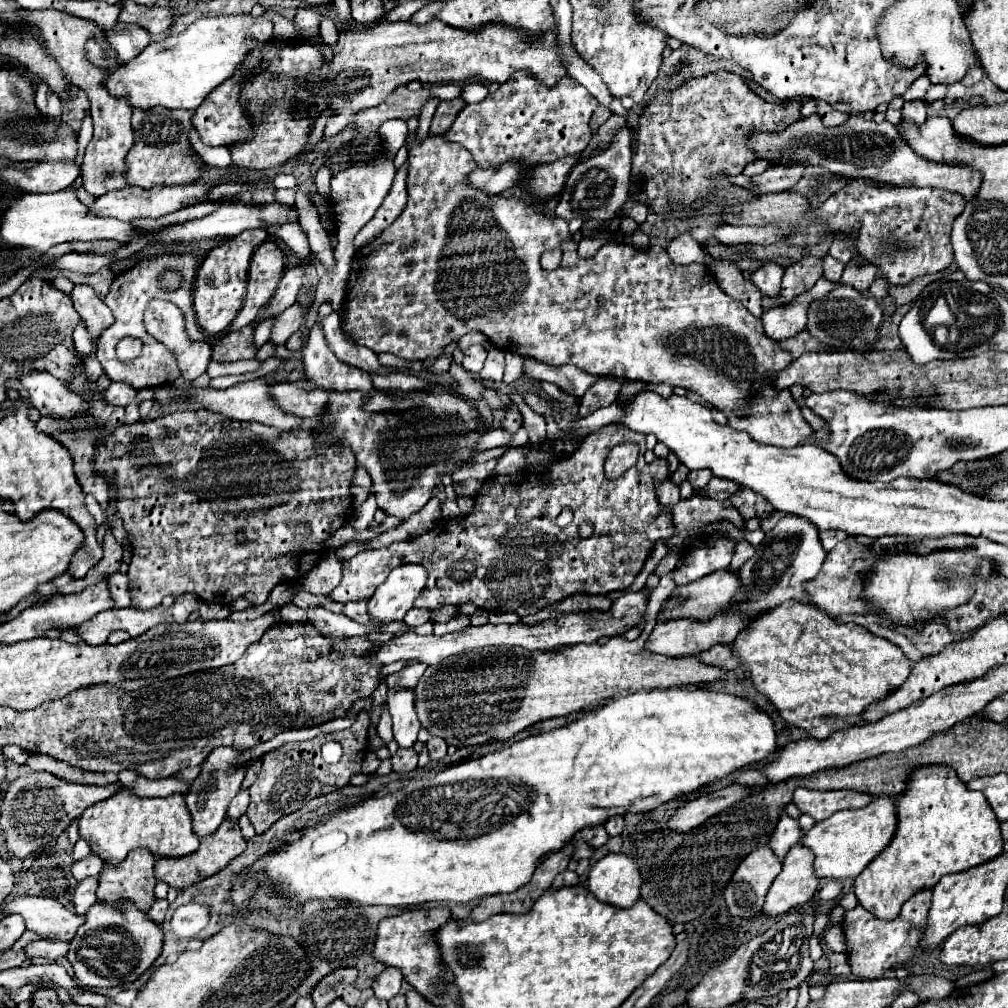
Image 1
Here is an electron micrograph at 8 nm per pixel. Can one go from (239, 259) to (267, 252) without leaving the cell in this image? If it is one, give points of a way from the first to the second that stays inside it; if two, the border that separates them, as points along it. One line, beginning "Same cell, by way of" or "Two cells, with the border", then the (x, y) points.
Two cells, with the border (228, 333), (228, 327), (231, 327), (233, 320), (238, 316), (244, 304), (244, 297), (248, 288), (248, 271), (254, 249), (269, 238)

